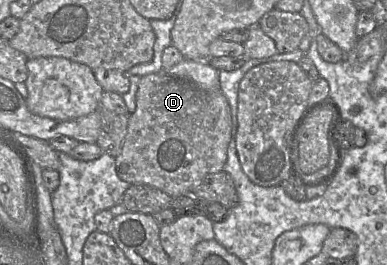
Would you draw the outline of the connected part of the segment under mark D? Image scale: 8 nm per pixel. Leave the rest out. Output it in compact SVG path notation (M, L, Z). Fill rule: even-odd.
M158 72L142 76L136 93L136 110L128 117L127 134L122 144L120 154L115 158L116 172L118 177L133 185L144 184L157 188L171 198L189 195L192 188L197 185L207 174L213 174L224 170L227 160L227 149L231 140L232 115L229 102L221 89L208 91L203 90L190 82L171 76L168 73Z

